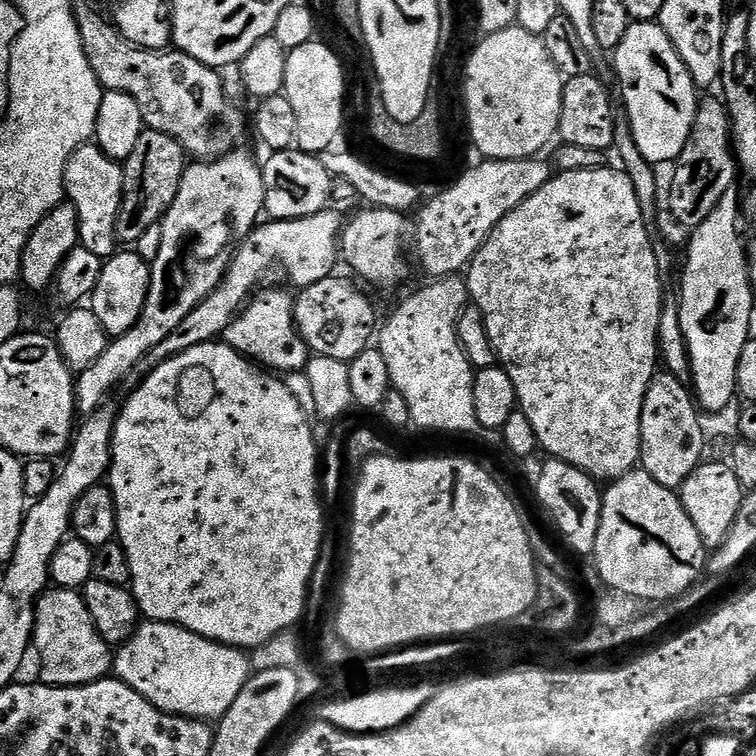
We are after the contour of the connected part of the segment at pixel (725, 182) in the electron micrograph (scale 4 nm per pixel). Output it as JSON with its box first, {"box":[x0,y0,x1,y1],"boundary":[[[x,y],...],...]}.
{"box":[668,96,738,230],"boundary":[[[708,96],[699,101],[690,138],[672,170],[672,185],[668,188],[670,212],[686,230],[697,228],[714,212],[718,202],[722,202],[722,194],[734,187],[736,178],[738,180],[731,119],[723,99]]]}

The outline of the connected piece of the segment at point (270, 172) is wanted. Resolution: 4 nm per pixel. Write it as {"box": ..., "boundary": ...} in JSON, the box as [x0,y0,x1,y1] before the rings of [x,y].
{"box":[263,150,334,220],"boundary":[[[299,150],[272,152],[268,161],[263,161],[264,169],[264,212],[274,220],[293,220],[318,214],[329,207],[332,200],[332,181],[334,177],[322,166],[316,154]]]}

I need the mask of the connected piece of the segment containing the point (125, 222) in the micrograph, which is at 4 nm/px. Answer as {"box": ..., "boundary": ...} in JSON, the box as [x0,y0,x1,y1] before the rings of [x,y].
{"box":[116,130,186,246],"boundary":[[[144,130],[134,152],[122,164],[124,197],[116,223],[116,239],[121,245],[134,246],[146,230],[157,227],[170,210],[182,182],[186,167],[186,153],[170,134]]]}

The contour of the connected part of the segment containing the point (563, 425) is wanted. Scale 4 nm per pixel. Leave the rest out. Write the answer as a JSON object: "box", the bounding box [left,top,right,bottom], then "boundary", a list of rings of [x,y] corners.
{"box":[466,166,666,482],"boundary":[[[607,166],[605,168],[596,169],[578,169],[576,172],[561,172],[553,175],[551,180],[546,182],[546,186],[542,186],[542,190],[538,190],[534,194],[530,194],[530,198],[526,198],[526,202],[522,202],[510,214],[506,214],[506,218],[502,218],[502,222],[498,222],[498,226],[488,235],[488,241],[484,243],[476,252],[476,256],[466,269],[466,283],[468,286],[468,295],[471,303],[478,306],[478,310],[482,310],[482,318],[486,322],[486,334],[490,334],[490,342],[496,351],[496,358],[499,367],[506,370],[506,374],[510,374],[510,382],[514,382],[514,390],[516,391],[516,402],[518,410],[530,421],[530,426],[534,426],[534,434],[536,435],[536,443],[541,449],[548,451],[547,455],[554,460],[561,460],[570,466],[574,466],[578,470],[582,470],[587,476],[595,478],[600,482],[611,482],[617,480],[620,476],[625,476],[627,472],[633,471],[640,463],[640,427],[642,426],[642,402],[646,398],[646,390],[650,386],[653,376],[658,371],[658,337],[660,335],[660,311],[664,309],[666,297],[664,297],[664,284],[660,281],[660,272],[662,272],[661,264],[656,261],[656,249],[654,240],[648,237],[648,224],[644,221],[645,205],[638,202],[638,196],[634,190],[634,183],[626,176],[624,172],[620,172],[615,166]]]}

